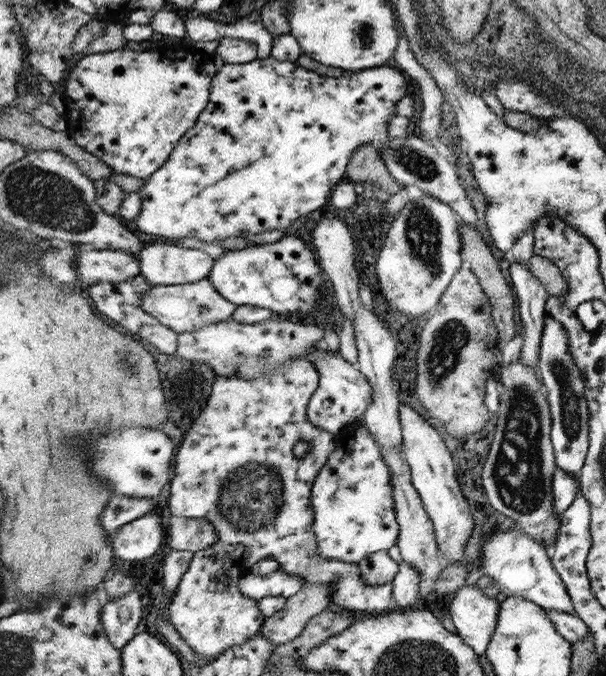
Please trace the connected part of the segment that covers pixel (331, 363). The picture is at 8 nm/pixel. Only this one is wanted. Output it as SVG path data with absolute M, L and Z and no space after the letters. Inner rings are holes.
M316 348L306 358L314 362L321 374L320 385L309 400L309 421L326 432L336 434L347 425L354 423L359 416L363 416L371 403L372 388L364 374L347 360L342 359L340 352L332 353L332 351L320 351Z

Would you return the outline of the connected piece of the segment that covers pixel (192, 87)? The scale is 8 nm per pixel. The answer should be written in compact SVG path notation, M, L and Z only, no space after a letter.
M188 45L140 52L124 48L84 56L70 73L64 88L68 105L64 118L68 132L80 146L107 162L114 173L148 180L164 168L186 134L201 120L210 104L219 69L215 54Z

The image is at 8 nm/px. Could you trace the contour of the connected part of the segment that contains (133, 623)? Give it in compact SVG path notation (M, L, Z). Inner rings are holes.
M138 592L127 594L122 598L106 601L102 611L108 638L119 648L124 649L139 634L144 602Z

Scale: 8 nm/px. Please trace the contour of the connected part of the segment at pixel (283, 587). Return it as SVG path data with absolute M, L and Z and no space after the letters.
M280 568L277 572L267 575L256 575L250 571L243 573L239 579L238 588L244 596L260 600L267 596L294 596L306 584L303 578L286 574Z

